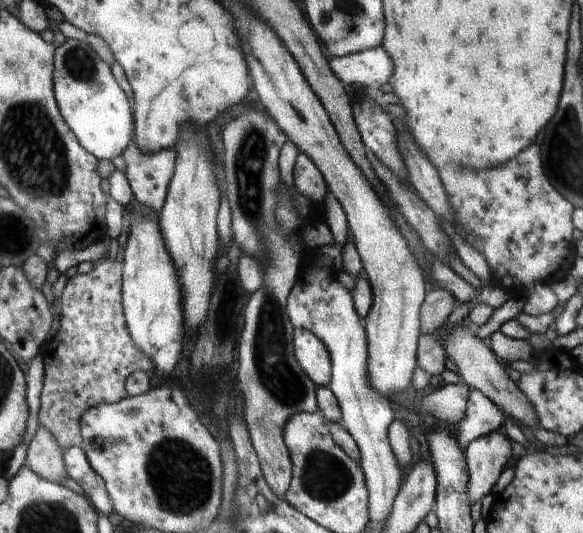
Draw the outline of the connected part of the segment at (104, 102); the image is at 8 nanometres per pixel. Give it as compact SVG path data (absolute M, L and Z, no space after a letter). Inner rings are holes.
M68 39L57 48L55 90L61 112L81 144L99 160L123 156L137 127L129 95L116 79L113 66L104 62L86 40Z

